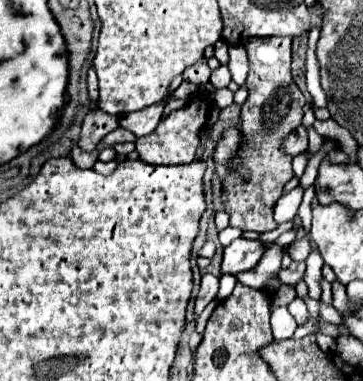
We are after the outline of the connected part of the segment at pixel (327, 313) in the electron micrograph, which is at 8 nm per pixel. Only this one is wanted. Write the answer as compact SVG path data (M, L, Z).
M319 300L319 305L322 320L335 325L342 324L343 317L341 317L341 314L333 307L333 305L325 305L324 303L321 303L321 300Z

